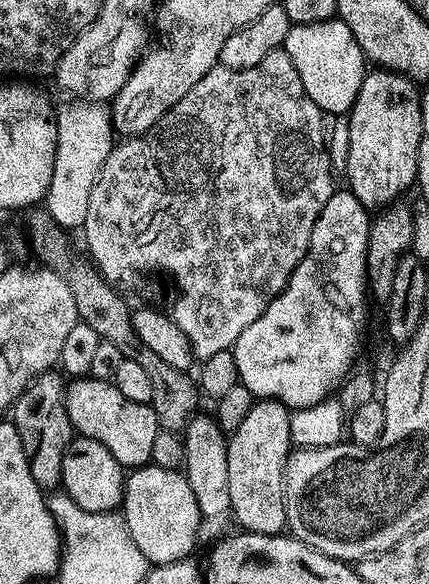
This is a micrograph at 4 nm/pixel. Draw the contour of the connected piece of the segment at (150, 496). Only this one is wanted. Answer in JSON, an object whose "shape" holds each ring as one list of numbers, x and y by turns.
{"shape":[[156,463,134,468,126,476,123,516,131,539,135,539,135,547,139,547,153,565,186,560,203,526,195,491,191,491,191,483,187,483,184,472,177,470,176,473]]}

